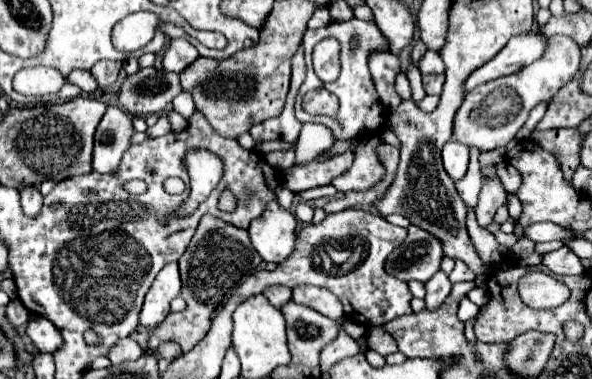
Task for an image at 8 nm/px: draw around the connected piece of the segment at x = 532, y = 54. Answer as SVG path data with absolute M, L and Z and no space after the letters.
M531 30L521 36L513 36L493 60L489 60L481 68L473 70L473 74L469 74L469 78L463 84L463 94L469 94L473 88L489 80L509 76L521 70L529 62L537 60L543 54L543 50L545 50L545 38L537 34L537 30Z

